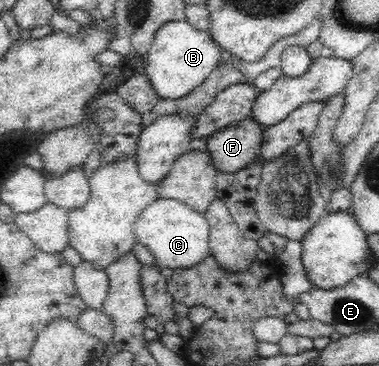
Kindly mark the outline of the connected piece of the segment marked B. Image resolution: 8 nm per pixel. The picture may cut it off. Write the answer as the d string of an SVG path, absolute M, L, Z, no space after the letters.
M173 20L164 23L155 34L145 57L145 74L149 76L151 86L160 99L179 99L205 82L207 76L219 63L220 47L215 43L209 30L199 31L187 20Z

